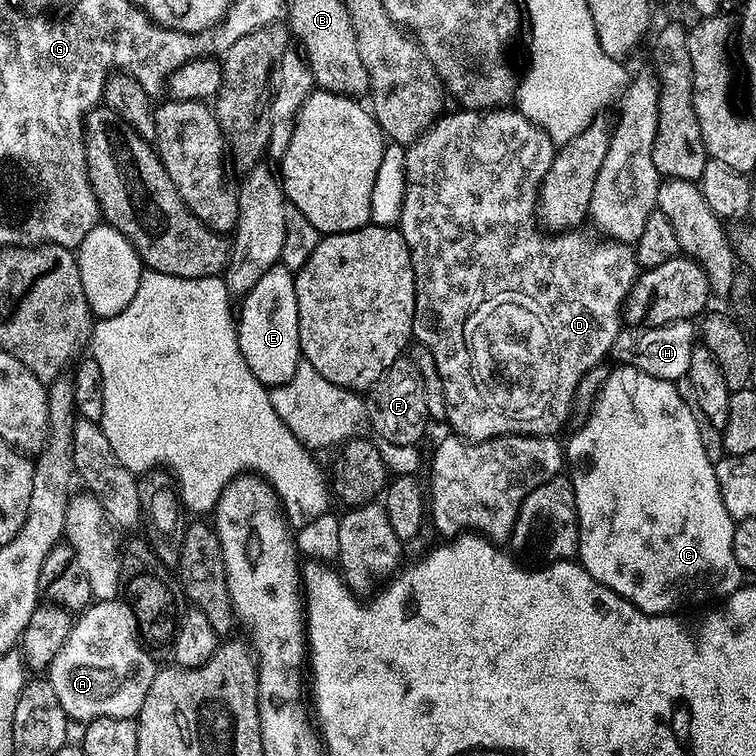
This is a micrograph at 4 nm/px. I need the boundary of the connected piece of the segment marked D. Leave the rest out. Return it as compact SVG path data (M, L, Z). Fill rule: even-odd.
M508 106L491 110L459 111L449 111L441 115L436 123L431 124L406 148L405 194L401 202L398 227L400 233L408 237L408 249L416 279L416 309L412 334L417 345L430 350L438 366L448 407L446 424L447 427L452 427L449 429L455 435L473 442L492 440L496 436L551 436L559 433L558 430L563 424L569 423L572 403L582 378L595 364L605 363L618 338L622 317L625 315L625 304L638 275L636 250L631 244L623 244L600 234L587 236L582 232L584 230L560 230L555 234L545 231L538 219L540 188L558 151L557 145L552 143L550 134L546 134L546 130L530 122L530 118L526 118L520 111Z

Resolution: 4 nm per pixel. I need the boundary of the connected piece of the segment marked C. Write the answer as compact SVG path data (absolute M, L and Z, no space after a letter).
M616 366L612 368L612 377L602 386L602 390L597 392L592 401L592 410L584 420L583 426L575 429L569 438L568 444L566 440L566 468L570 473L572 481L572 489L574 490L574 498L576 499L576 513L578 514L578 526L580 527L580 550L578 553L578 563L584 567L589 574L598 581L602 586L606 586L614 594L618 594L624 600L630 601L639 612L647 612L649 616L658 616L661 614L672 614L680 608L683 604L700 604L703 600L716 600L712 602L723 601L725 596L732 592L738 591L742 586L740 579L745 579L745 572L738 566L738 561L734 558L734 530L736 529L737 521L733 520L732 515L726 510L726 502L722 502L722 494L718 486L718 478L716 477L716 466L710 462L710 458L706 458L706 449L702 447L702 438L698 438L698 426L694 422L696 413L690 410L690 406L686 406L686 402L682 402L682 394L678 394L675 383L670 380L663 380L662 378L654 378L650 374L646 374L637 368L630 368L627 366Z

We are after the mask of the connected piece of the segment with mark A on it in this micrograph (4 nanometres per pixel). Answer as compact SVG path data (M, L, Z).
M123 599L97 600L75 617L62 650L46 669L46 678L62 702L69 721L87 722L98 718L139 717L142 702L158 671L137 630L132 607Z

